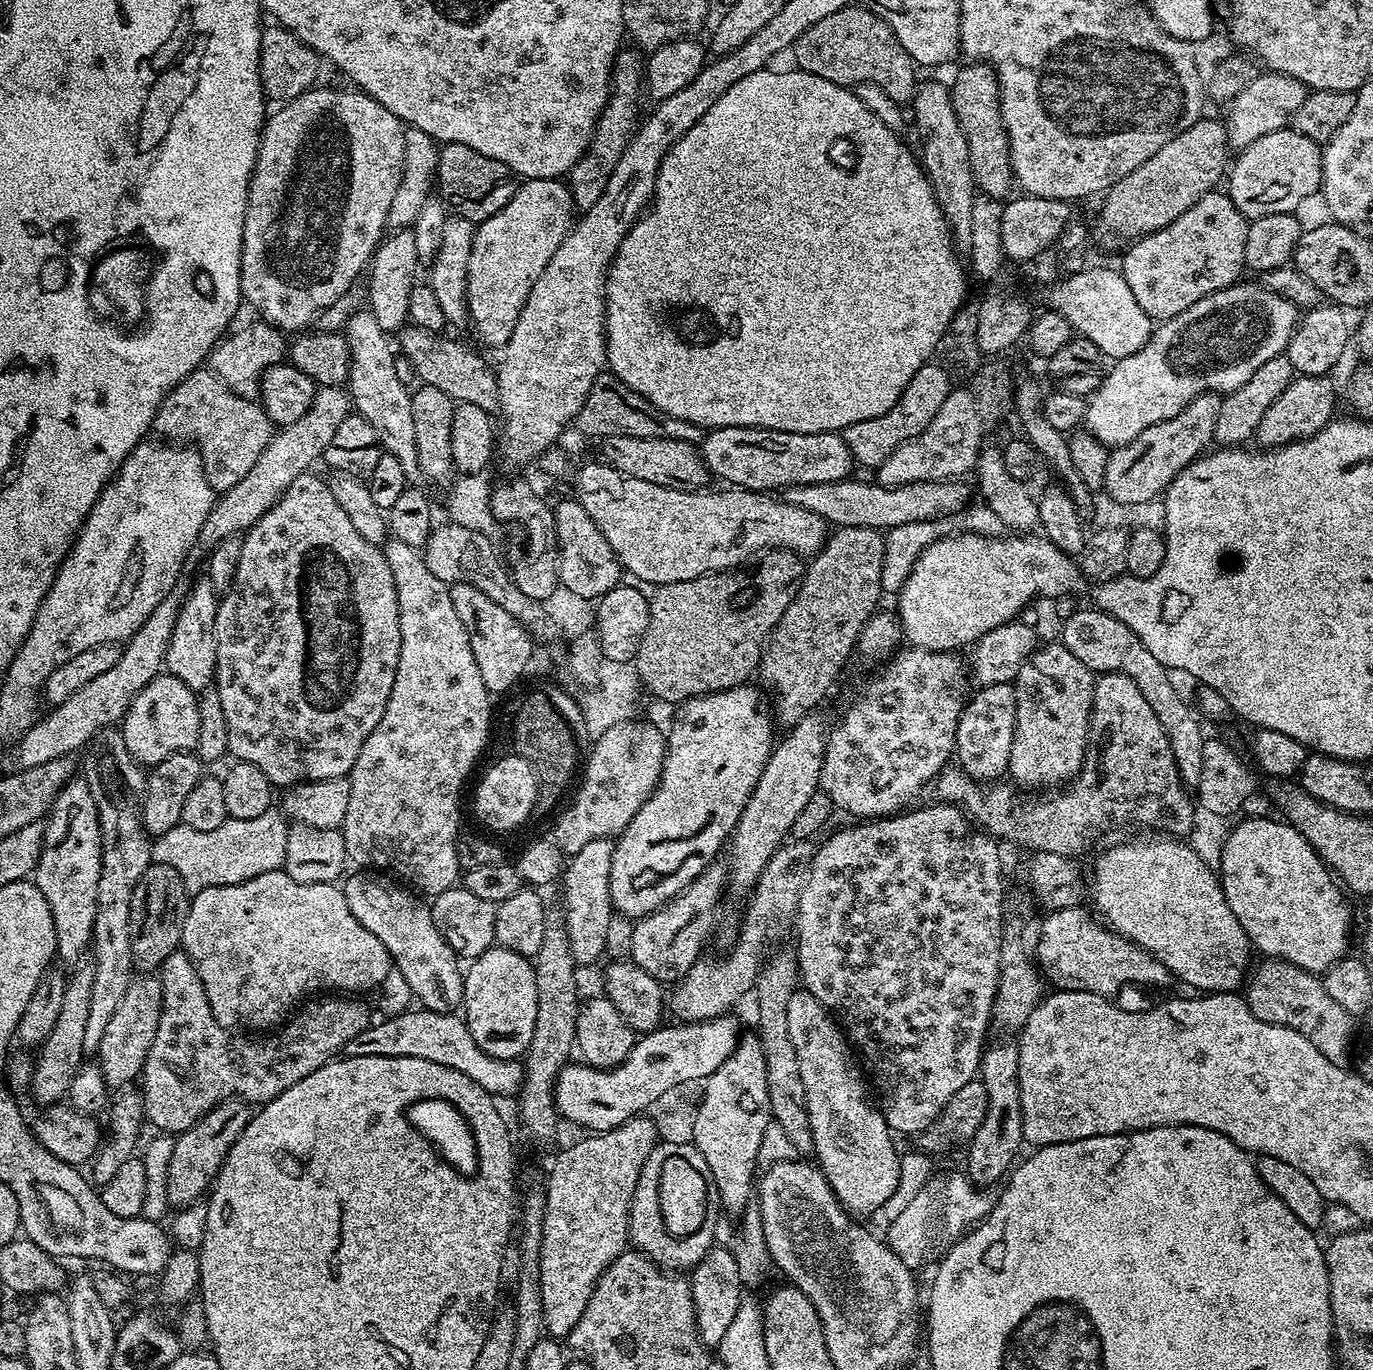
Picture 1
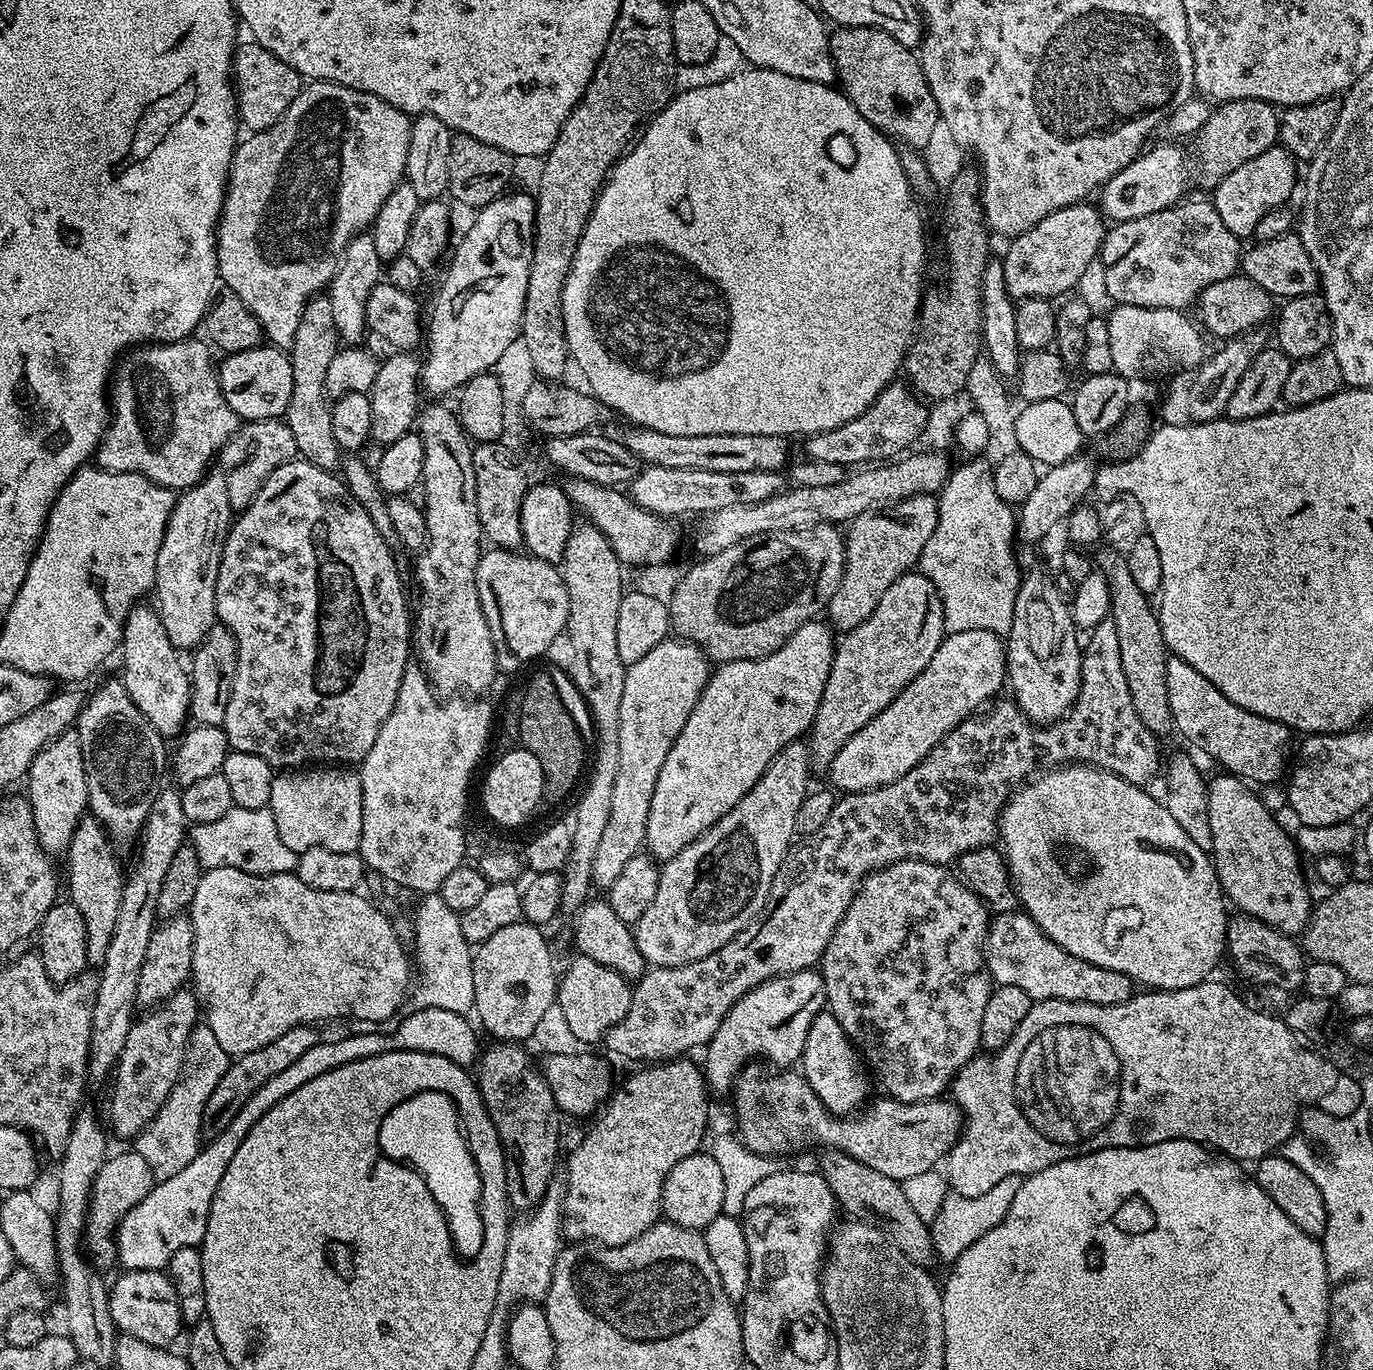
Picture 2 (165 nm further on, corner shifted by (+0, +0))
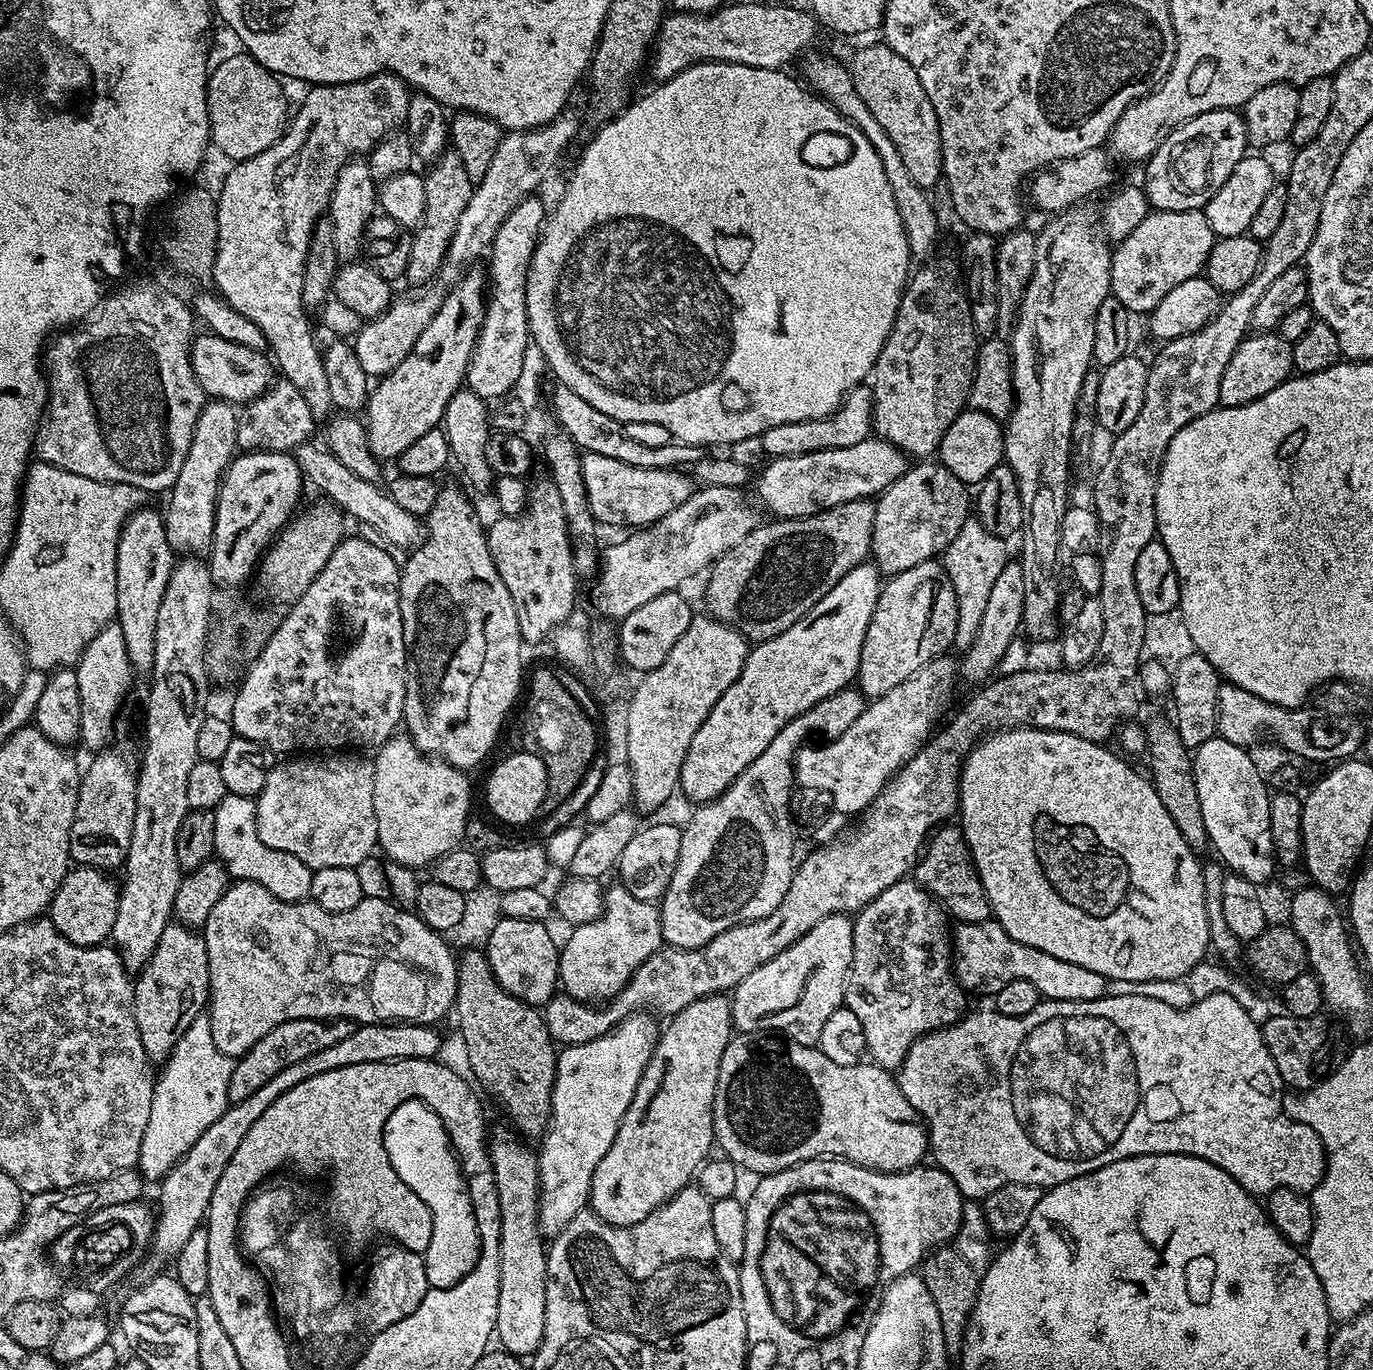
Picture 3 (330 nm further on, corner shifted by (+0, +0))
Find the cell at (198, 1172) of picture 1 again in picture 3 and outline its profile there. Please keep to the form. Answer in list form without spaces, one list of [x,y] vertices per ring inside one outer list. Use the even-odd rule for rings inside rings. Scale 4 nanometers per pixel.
[[[308,1016],[301,1020],[287,1020],[270,1034],[258,1038],[246,1054],[239,1057],[233,1063],[232,1073],[230,1074],[230,1086],[228,1087],[228,1103],[237,1104],[242,1102],[242,1098],[250,1098],[250,1094],[258,1094],[258,1089],[266,1086],[278,1070],[286,1066],[294,1066],[294,1062],[307,1058],[309,1054],[314,1054],[317,1050],[326,1050],[326,1046],[334,1046],[334,1042],[342,1042],[342,1038],[348,1037],[354,1027],[350,1020],[312,1020]]]

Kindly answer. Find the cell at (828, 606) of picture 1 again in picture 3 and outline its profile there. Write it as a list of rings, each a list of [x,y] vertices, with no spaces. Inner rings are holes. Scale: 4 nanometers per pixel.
[[[916,462],[909,467],[902,478],[898,478],[875,501],[874,530],[872,531],[871,559],[885,577],[897,576],[918,562],[937,559],[948,548],[950,542],[970,519],[970,488],[963,484],[948,467],[939,462]]]

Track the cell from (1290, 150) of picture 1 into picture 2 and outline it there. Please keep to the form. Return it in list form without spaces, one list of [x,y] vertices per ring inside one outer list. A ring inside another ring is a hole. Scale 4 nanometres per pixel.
[[[1274,146],[1258,154],[1258,158],[1250,158],[1250,162],[1242,162],[1242,166],[1234,170],[1234,174],[1230,174],[1216,185],[1214,203],[1222,222],[1226,222],[1226,230],[1241,238],[1251,237],[1256,231],[1258,218],[1262,218],[1266,210],[1287,205],[1292,191],[1295,188],[1297,191],[1298,188],[1296,167],[1298,161],[1295,156],[1291,156],[1285,148]]]

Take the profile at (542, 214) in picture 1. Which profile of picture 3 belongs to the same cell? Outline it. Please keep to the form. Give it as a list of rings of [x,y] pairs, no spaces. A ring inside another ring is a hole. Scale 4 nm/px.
[[[465,271],[460,281],[451,285],[438,314],[430,318],[430,326],[422,330],[409,356],[383,377],[377,388],[375,385],[369,391],[366,409],[368,444],[379,461],[395,461],[402,450],[407,450],[422,434],[437,427],[444,419],[450,398],[465,383],[468,363],[486,311],[486,276],[483,271],[476,271]]]

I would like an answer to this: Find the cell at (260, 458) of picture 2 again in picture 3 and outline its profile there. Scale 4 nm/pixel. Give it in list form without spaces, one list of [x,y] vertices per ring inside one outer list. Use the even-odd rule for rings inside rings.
[[[280,378],[268,385],[268,389],[258,398],[243,405],[238,412],[237,449],[246,452],[286,452],[291,453],[301,444],[313,439],[312,431],[318,428],[318,422],[312,416],[306,398],[294,386],[294,382]]]

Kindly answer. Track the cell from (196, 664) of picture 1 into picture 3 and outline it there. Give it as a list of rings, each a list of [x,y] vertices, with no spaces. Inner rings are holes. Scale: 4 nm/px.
[[[209,399],[198,414],[194,438],[190,442],[190,450],[186,450],[186,462],[182,462],[182,470],[178,470],[178,478],[170,489],[168,509],[162,512],[166,538],[173,553],[191,554],[196,558],[211,553],[216,525],[216,499],[224,471],[238,452],[236,439],[239,421],[237,405],[229,404],[226,400]]]

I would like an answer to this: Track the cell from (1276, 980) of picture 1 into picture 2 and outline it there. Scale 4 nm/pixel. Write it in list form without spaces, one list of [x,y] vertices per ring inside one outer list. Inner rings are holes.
[[[1236,914],[1229,919],[1226,954],[1230,960],[1232,958],[1237,974],[1252,984],[1269,984],[1284,992],[1291,988],[1299,989],[1303,985],[1306,963],[1303,947],[1293,937],[1285,936],[1283,932],[1258,918]]]

